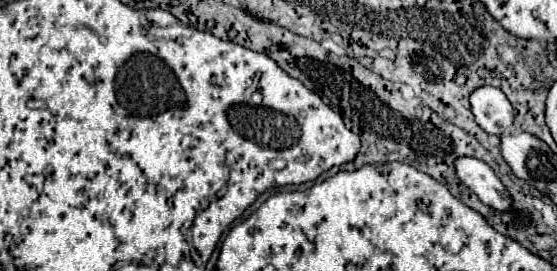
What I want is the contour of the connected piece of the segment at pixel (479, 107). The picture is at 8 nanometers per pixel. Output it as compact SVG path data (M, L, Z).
M493 86L477 88L471 94L471 112L487 134L501 136L513 124L513 106L507 96Z

